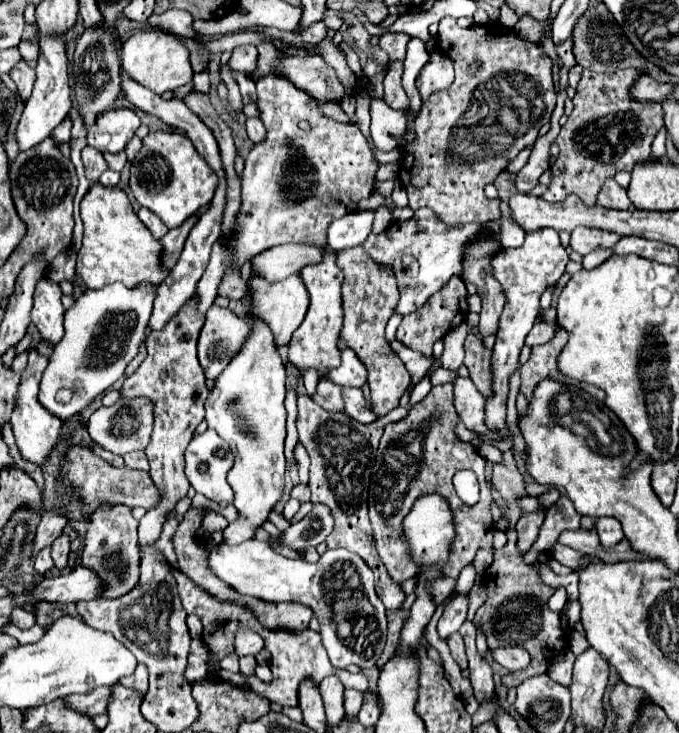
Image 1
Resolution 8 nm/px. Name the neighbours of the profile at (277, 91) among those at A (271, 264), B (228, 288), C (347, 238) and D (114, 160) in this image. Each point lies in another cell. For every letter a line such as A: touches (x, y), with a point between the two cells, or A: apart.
A: touches (287, 243)
B: touches (222, 276)
C: touches (333, 221)
D: apart

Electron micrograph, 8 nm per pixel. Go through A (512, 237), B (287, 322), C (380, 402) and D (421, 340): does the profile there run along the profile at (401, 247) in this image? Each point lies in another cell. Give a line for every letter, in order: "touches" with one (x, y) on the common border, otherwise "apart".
A: touches (500, 229)
B: apart
C: touches (391, 270)
D: touches (434, 293)

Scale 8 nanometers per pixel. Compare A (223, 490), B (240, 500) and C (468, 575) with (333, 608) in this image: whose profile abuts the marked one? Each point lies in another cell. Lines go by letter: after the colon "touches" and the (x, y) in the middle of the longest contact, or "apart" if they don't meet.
A: apart
B: touches (239, 543)
C: apart

